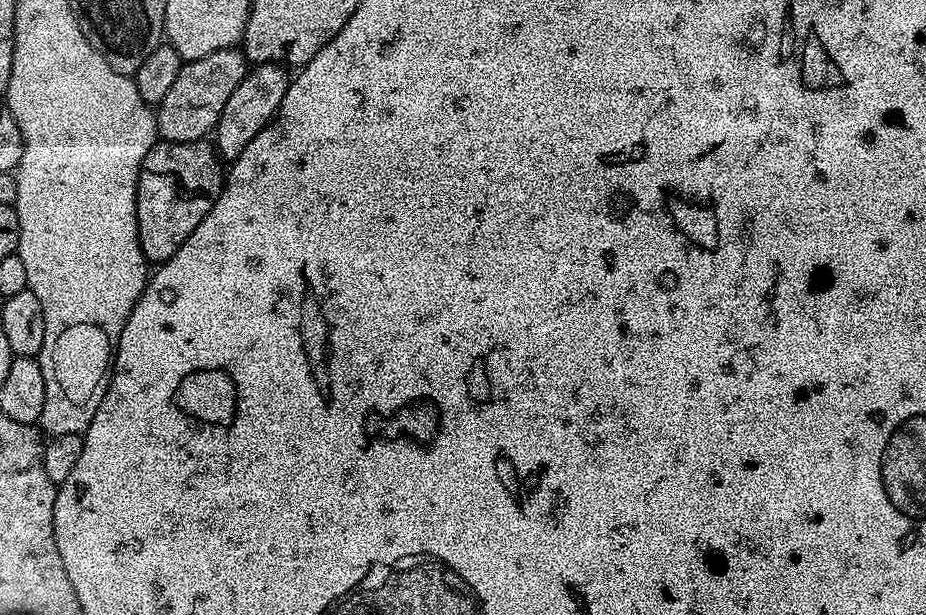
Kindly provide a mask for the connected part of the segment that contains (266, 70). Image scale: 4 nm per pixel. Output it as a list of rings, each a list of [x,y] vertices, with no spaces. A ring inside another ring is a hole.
[[[258,64],[249,67],[248,73],[238,82],[238,90],[230,94],[230,102],[222,106],[222,114],[214,129],[214,147],[225,161],[231,162],[250,146],[250,142],[263,128],[271,122],[280,109],[282,98],[290,83],[290,72],[287,67],[278,64]]]

